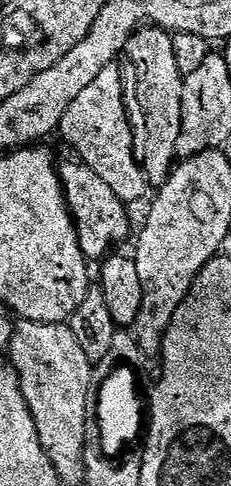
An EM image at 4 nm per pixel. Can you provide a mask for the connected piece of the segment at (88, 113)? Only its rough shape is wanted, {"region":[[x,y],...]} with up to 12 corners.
{"region":[[120,65],[67,108],[59,134],[130,204],[151,183],[133,150]]}

